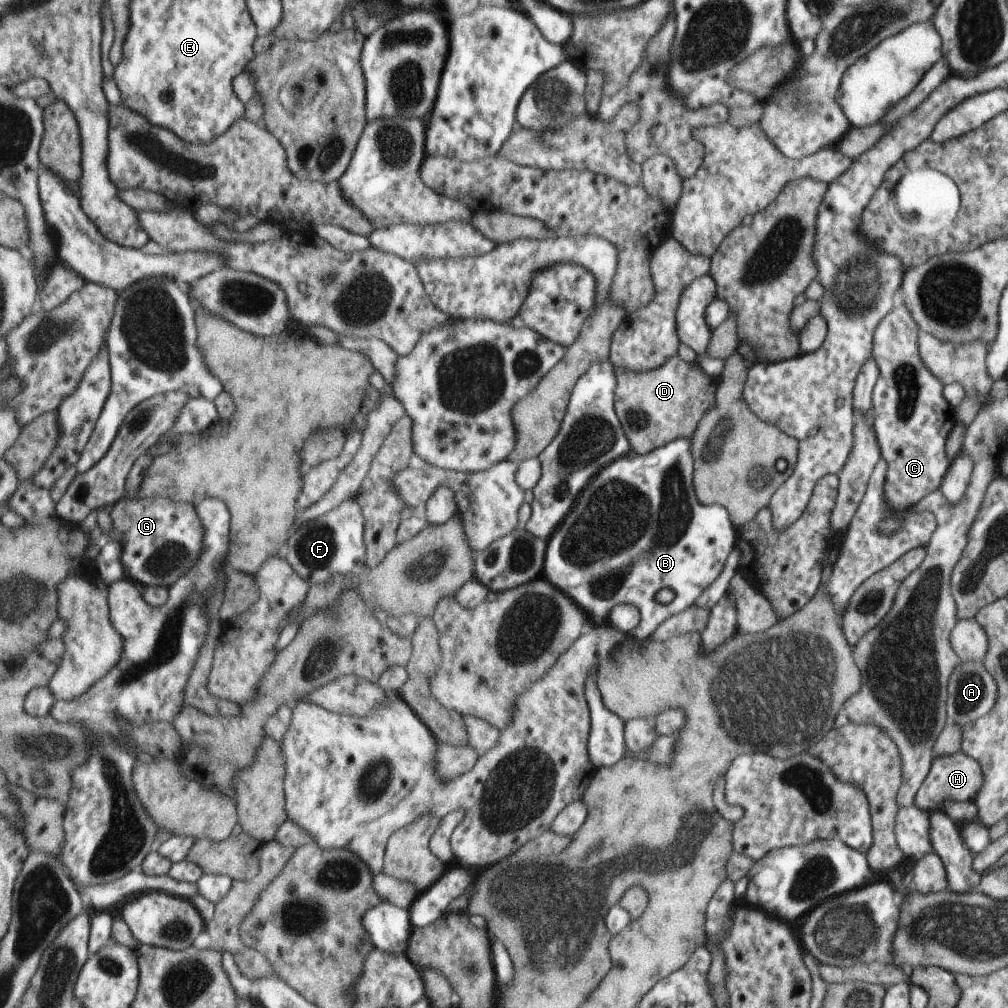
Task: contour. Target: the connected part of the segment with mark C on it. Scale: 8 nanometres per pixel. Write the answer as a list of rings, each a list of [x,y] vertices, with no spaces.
[[[906,304],[894,308],[881,320],[873,340],[874,362],[878,366],[878,380],[872,390],[872,428],[877,433],[881,447],[881,458],[886,460],[886,506],[890,512],[902,512],[913,506],[931,493],[938,493],[952,462],[948,456],[948,440],[956,426],[956,409],[946,400],[945,384],[938,380],[934,373],[926,368],[920,353],[920,326]]]

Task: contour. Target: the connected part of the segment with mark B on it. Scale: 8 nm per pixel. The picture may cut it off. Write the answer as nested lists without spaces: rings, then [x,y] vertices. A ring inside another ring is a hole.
[[[676,438],[670,444],[656,448],[648,454],[638,456],[638,454],[631,453],[607,464],[597,475],[593,476],[592,482],[581,493],[577,505],[566,515],[564,522],[557,528],[558,532],[554,532],[554,540],[550,540],[550,556],[546,556],[546,576],[550,576],[550,580],[554,580],[554,584],[558,584],[558,588],[570,592],[570,596],[574,596],[574,600],[578,600],[578,604],[582,604],[582,608],[586,608],[586,612],[590,612],[590,618],[598,624],[602,624],[608,618],[610,611],[619,604],[634,606],[640,612],[640,622],[636,628],[632,629],[631,633],[638,640],[648,639],[662,623],[674,615],[681,614],[696,602],[696,598],[720,576],[724,562],[726,562],[726,558],[734,546],[734,540],[736,540],[736,532],[732,526],[732,518],[728,518],[728,511],[718,504],[702,505],[698,500],[697,493],[694,492],[694,457],[690,452],[690,444],[692,444],[690,438]],[[664,588],[668,588],[674,593],[673,600],[668,604],[662,604],[656,600],[656,594]]]

